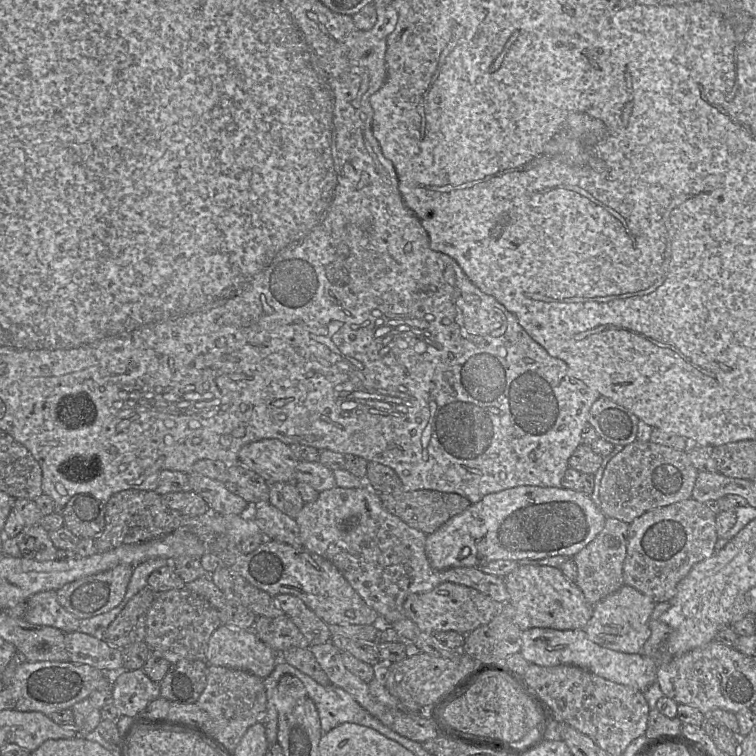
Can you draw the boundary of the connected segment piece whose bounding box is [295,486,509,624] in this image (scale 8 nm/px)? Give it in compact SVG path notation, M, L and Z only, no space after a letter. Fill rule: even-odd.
M337 486L320 492L316 501L304 504L295 520L299 526L302 546L332 562L366 604L379 614L380 624L392 624L404 619L406 615L403 604L410 594L431 591L443 582L474 588L503 604L509 601L503 577L485 573L478 567L455 567L445 570L433 568L425 551L427 535L388 512L382 505L379 493L369 486Z

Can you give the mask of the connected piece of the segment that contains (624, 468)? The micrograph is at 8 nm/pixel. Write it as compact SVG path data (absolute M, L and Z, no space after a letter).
M635 440L625 445L605 467L600 483L600 510L606 517L630 524L654 508L692 498L697 475L698 470L691 463L687 450Z

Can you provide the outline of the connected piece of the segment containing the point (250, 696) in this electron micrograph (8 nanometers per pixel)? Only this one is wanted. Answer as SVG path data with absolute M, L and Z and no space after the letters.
M209 665L205 689L196 703L208 713L207 726L202 728L235 750L247 730L263 721L267 709L266 688L263 679L250 672Z

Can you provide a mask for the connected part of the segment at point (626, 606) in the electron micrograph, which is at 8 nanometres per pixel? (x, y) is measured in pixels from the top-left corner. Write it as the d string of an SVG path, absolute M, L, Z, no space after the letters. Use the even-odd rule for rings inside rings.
M623 585L594 605L592 617L585 627L588 638L611 650L642 653L642 648L651 635L649 620L655 605L651 597L632 586Z

